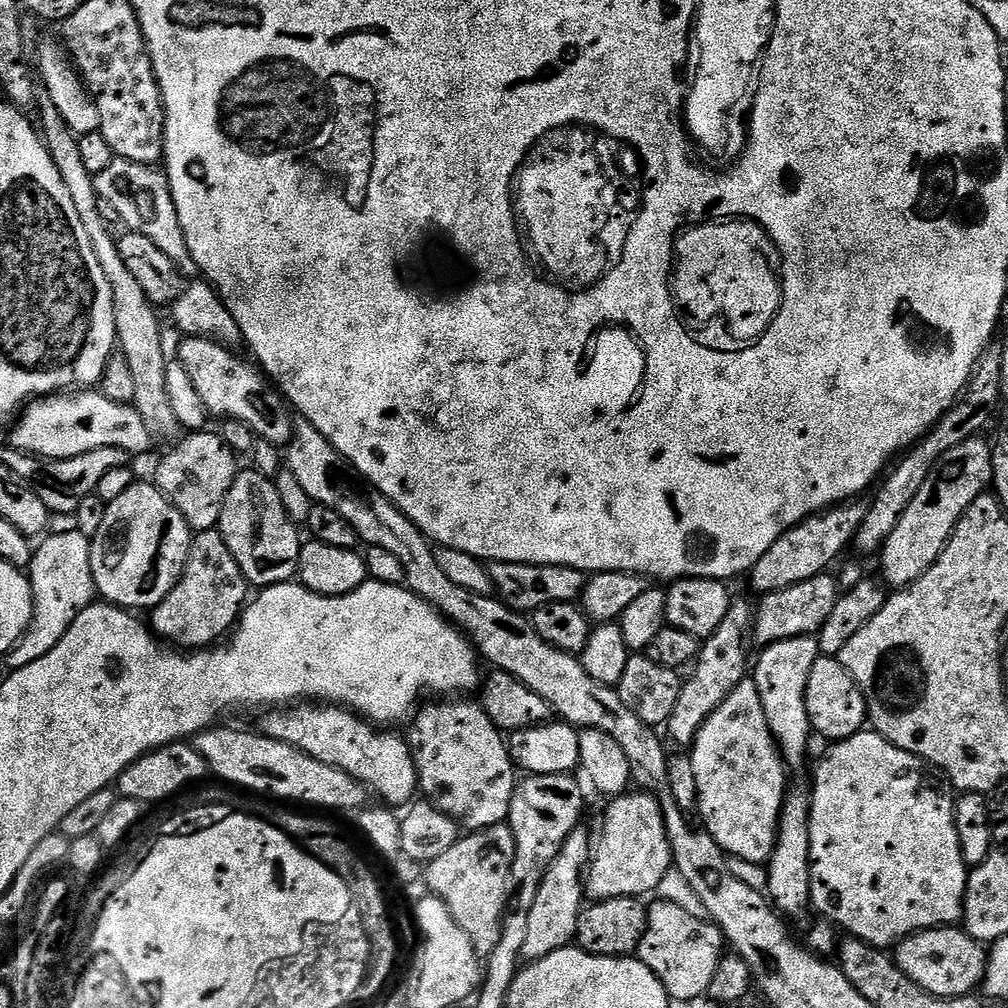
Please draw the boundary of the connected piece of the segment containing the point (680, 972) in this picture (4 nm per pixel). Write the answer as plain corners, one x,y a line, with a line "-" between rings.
659,898
653,899
653,901
653,904
647,905
646,934
642,934
638,959
655,974
658,982
662,982
669,1001
696,1000
699,996
707,997
708,987
714,982
714,970
718,970
718,964
726,954
726,941
723,932
711,920
694,918
694,914
682,910
682,906
674,906
674,902
666,902

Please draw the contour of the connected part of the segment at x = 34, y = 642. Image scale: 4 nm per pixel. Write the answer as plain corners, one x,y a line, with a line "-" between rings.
78,530
52,532
43,537
40,542
41,544
38,544
33,551
32,560
28,567
32,601
35,604
35,608
32,611
31,624
15,648
5,653
3,660
7,671
21,669
48,654
65,636
66,630
70,628
78,614
84,608
88,608
96,598
96,583
93,580
92,559
90,558
90,550
92,549
91,537
82,534

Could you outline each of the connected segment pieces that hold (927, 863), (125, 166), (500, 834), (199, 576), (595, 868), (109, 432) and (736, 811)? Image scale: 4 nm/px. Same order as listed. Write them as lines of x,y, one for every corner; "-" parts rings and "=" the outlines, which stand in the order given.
865,730
845,740
835,741
829,748
832,749
821,758
820,765
816,768
816,781
810,784
812,794
812,813
810,814
811,907
817,908
824,915
821,917
825,921
831,922
837,929
845,928
843,931
847,935
856,936
881,950
891,949
901,940
905,940
907,936
913,936
915,932
921,932
927,928
947,928
959,925
964,919
964,895
970,868
962,858
958,830
954,826
956,805
949,785
935,771
930,770
929,765
925,764
922,758
894,746
885,736
875,730
=
113,158
110,166
106,166
106,170
99,172
94,179
96,195
111,202
114,210
118,210
120,224
125,229
150,238
150,242
154,242
154,246
158,246
158,250
162,250
162,254
166,254
185,277
201,275
200,267
194,262
194,254
190,254
190,246
186,244
186,234
182,232
182,222
178,220
167,175
159,167
=
507,823
495,824
489,828
483,828
481,832
468,832
461,835
460,840
454,842
454,846
450,846
450,850
446,850
446,854
434,858
434,862
430,862
426,866
427,891
442,902
446,902
454,922
458,922
458,926
462,926
462,930
471,938
477,956
481,958
487,958
494,950
494,946
498,946
498,940
502,938
504,908
508,905
515,853
514,834
508,829
=
218,530
195,533
182,578
158,607
151,609
151,631
188,650
207,649
233,631
246,607
248,591
248,579
242,574
242,566
238,566
234,554
230,554
230,546
226,546
222,534
=
643,790
620,794
604,812
600,837
595,837
590,863
586,869
586,896
589,901
655,893
672,863
672,847
666,834
659,799
=
76,390
71,394
41,396
29,403
19,413
20,421
12,432
11,447
42,460
65,460
78,454
86,454
99,448
120,448
129,454
144,452
154,441
154,433
148,427
139,409
132,404
119,404
99,390
=
745,678
738,686
734,686
734,690
725,698
722,706
718,706
718,710
714,710
714,714
710,714
710,718
706,718
702,730
698,730
694,742
690,745
690,755
692,757
692,765
694,766
694,779
698,782
696,812
698,813
698,817
700,816
701,821
699,820
699,823
702,825
704,831
711,834
714,842
718,842
718,846
728,856
746,858
746,862
767,865
773,850
776,849
776,835
780,829
780,811
784,805
785,795
790,787
790,781
788,781
790,772
785,765
783,756
780,755
780,747
772,736
770,726
766,722
766,710
762,710
762,698
758,698
758,686
755,679

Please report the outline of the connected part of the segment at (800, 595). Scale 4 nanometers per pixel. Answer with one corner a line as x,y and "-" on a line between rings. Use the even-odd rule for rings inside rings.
832,574
815,576
806,582
798,582
798,586
790,586
786,590
767,593
764,600
754,612
754,640
760,646
774,642
782,642
786,638
799,636
816,636
820,628
830,618
836,605
836,599
841,596
837,577

